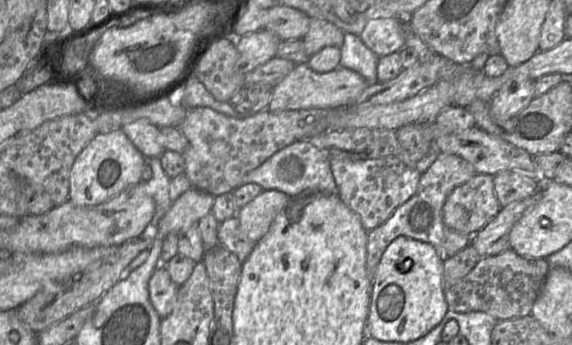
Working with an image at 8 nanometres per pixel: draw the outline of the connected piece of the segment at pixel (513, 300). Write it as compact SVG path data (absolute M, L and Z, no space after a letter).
M508 249L482 257L465 277L452 286L446 286L446 301L449 309L457 312L483 311L497 320L524 317L531 314L549 271L546 258L530 258Z

